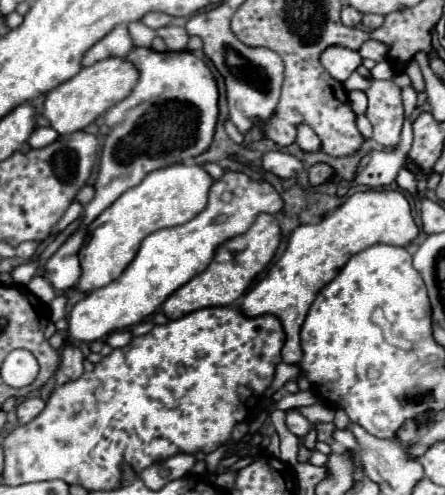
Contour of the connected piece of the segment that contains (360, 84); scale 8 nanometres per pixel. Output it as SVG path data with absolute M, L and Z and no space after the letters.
M354 72L346 82L344 82L344 88L350 92L352 88L354 90L364 90L366 96L368 96L368 112L366 112L366 118L370 120L372 128L374 128L374 140L380 142L382 146L398 146L398 140L400 140L400 130L402 130L404 122L404 109L402 103L402 90L394 84L394 80L364 80L358 72Z

